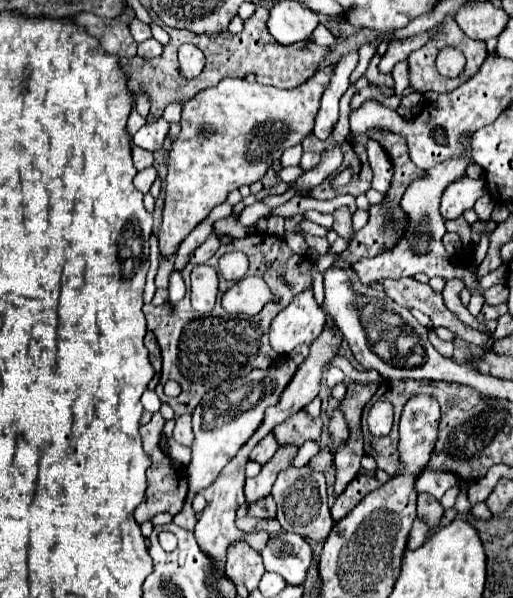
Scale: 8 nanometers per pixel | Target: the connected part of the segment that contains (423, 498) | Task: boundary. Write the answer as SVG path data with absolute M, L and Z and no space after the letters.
M418 494L418 514L416 516L424 520L432 532L438 528L442 514L444 514L444 508L440 506L436 498L432 498L430 494Z

